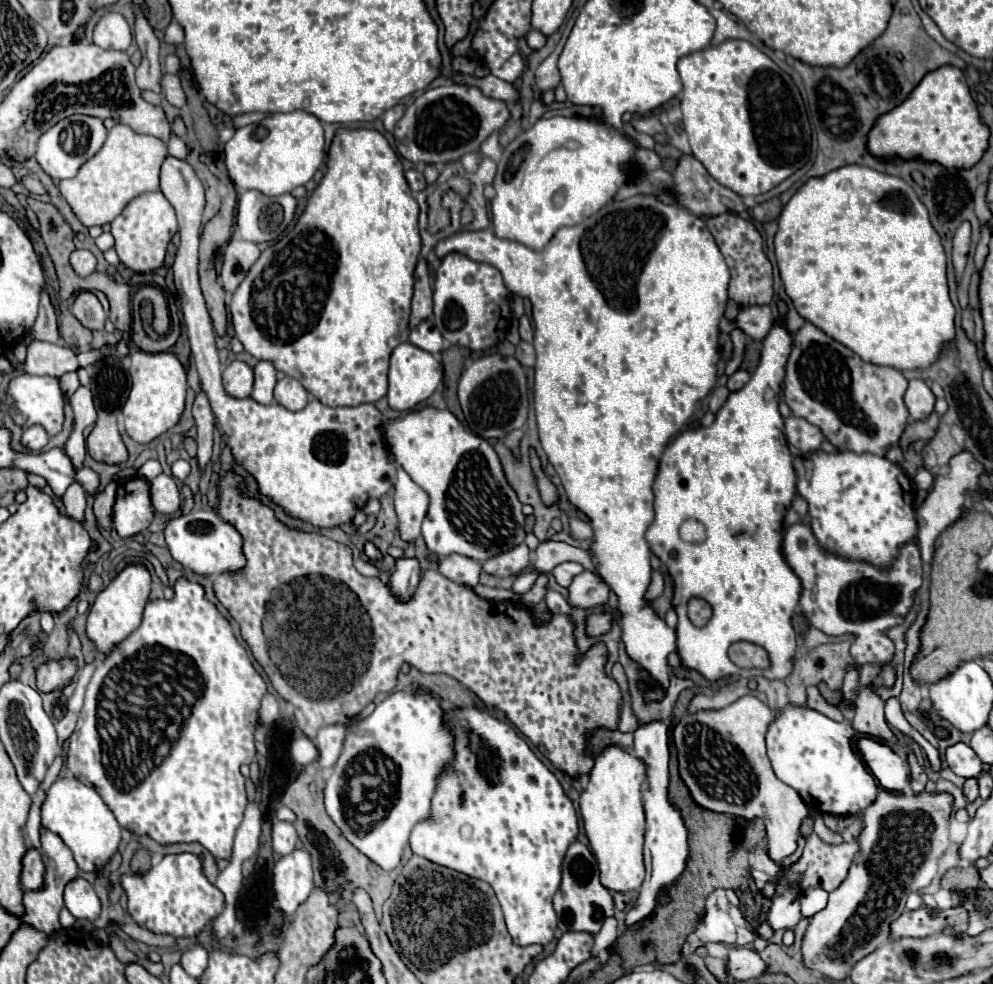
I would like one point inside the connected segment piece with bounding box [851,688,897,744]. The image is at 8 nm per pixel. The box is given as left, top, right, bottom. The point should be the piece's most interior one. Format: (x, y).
(869, 720)

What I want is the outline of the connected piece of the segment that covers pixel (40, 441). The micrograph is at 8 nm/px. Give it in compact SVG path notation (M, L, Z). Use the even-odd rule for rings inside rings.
M29 426L21 436L21 444L31 452L39 452L47 442L49 442L49 434L41 426Z

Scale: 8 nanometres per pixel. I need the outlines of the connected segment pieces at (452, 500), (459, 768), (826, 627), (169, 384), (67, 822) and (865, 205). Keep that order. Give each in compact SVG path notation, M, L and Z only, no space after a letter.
M425 406L399 418L383 420L381 436L393 462L429 494L429 510L423 520L427 548L439 558L461 554L485 562L525 540L525 516L521 502L503 476L493 446L481 436L465 430L445 408Z
M461 708L457 712L447 710L445 720L447 720L449 728L455 734L455 762L453 762L451 770L447 770L439 778L439 786L437 786L437 792L435 792L433 804L431 804L431 820L419 822L413 828L411 850L413 850L413 854L423 856L423 858L427 858L427 860L431 860L431 862L435 862L439 866L447 866L447 868L463 872L463 874L467 874L471 878L485 880L495 890L495 894L497 894L497 898L501 902L501 908L503 908L503 914L505 914L505 922L507 922L509 934L513 936L513 942L519 944L519 946L527 946L527 944L543 944L545 946L545 944L549 944L553 940L555 928L557 928L557 914L553 910L551 900L553 900L553 894L557 892L559 882L561 882L561 864L563 864L567 848L575 842L577 830L579 830L573 802L563 792L563 786L559 784L557 776L533 754L533 750L527 746L527 742L509 724L505 724L505 722L501 722L501 720L493 718L491 714L487 714L483 710L477 710L477 708Z
M793 524L793 526L787 526L787 530L783 532L783 556L787 560L787 564L791 566L791 570L797 574L797 578L801 580L801 598L799 598L799 606L803 610L803 614L807 616L807 620L819 628L821 632L825 634L853 634L855 640L853 640L853 646L851 646L850 654L859 664L869 664L869 662L877 662L877 664L885 664L893 658L893 652L895 652L895 646L893 642L885 636L885 630L893 628L893 626L899 626L911 604L913 604L913 596L915 596L915 590L921 586L921 574L923 574L923 568L921 568L921 556L919 556L919 548L915 544L905 544L901 550L899 550L899 556L893 560L893 566L887 568L887 570L877 570L875 566L871 566L869 562L851 562L851 560L845 560L837 554L831 554L831 552L825 552L811 528L807 524Z
M143 350L131 352L129 372L131 372L131 390L127 402L123 404L125 430L135 442L147 444L179 422L181 412L185 408L187 372L175 354L171 352L149 354Z
M59 778L53 782L41 808L41 824L63 838L83 872L101 870L117 852L121 842L121 826L109 806L93 788L81 784L77 778Z
M847 164L833 172L827 172L825 176L809 178L801 188L797 188L797 192L791 196L791 200L783 206L777 226L779 226L777 234L775 234L777 268L779 268L779 276L783 280L785 292L791 298L795 310L799 312L801 318L815 324L827 336L845 344L849 350L853 350L857 356L861 356L861 360L879 364L879 366L891 366L897 370L927 368L947 348L947 342L951 342L955 338L955 326L953 326L955 308L949 300L949 288L947 288L947 276L945 276L945 270L947 270L945 250L941 246L939 234L933 230L933 226L929 222L927 208L921 204L921 200L913 192L913 188L907 182L903 182L901 178L889 176L885 172L877 172L873 168L859 166L859 164Z

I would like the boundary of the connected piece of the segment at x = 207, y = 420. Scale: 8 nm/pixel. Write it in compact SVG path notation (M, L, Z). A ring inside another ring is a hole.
M201 390L193 402L193 418L197 426L197 462L201 468L209 464L211 458L211 448L213 448L213 424L215 416L211 412L209 400L205 392Z

